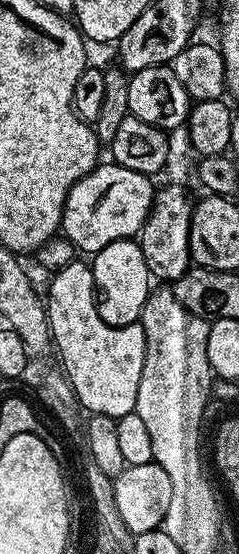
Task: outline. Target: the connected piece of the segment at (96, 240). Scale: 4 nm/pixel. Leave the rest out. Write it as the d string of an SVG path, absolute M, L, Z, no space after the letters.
M110 160L96 165L73 188L63 209L62 237L75 245L76 251L93 256L101 248L122 238L134 239L151 211L155 199L156 183L148 175L133 172L133 168L121 168Z

